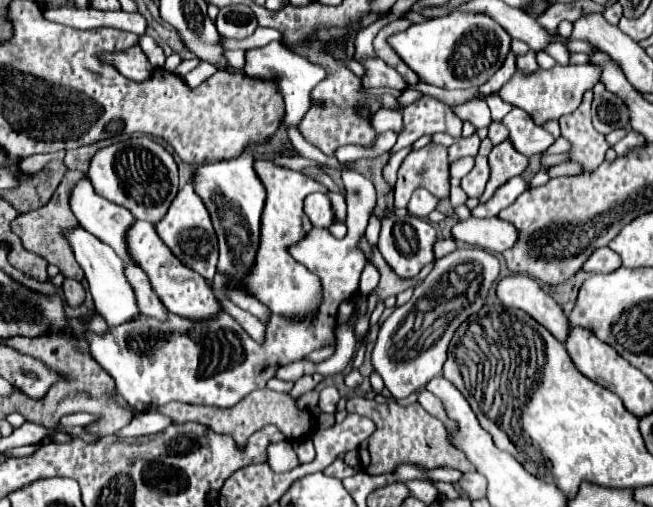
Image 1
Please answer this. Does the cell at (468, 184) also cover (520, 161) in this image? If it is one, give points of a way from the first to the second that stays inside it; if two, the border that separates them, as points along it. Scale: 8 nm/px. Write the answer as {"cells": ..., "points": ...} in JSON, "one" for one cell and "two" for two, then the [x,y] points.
{"cells":"two","points":[[480,198],[480,196],[483,195],[483,193],[485,192],[485,187],[490,177],[490,167],[488,164],[488,158]]}

